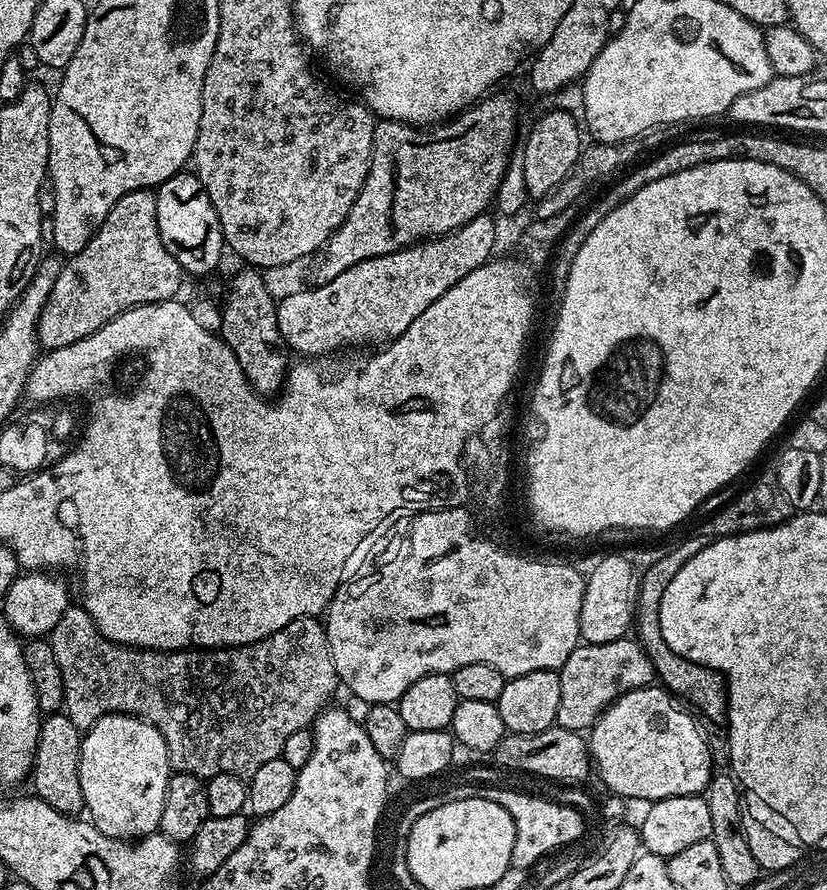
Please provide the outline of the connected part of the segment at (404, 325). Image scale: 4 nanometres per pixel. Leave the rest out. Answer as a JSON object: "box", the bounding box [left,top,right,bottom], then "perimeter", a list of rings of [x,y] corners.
{"box":[276,215,495,358],"perimeter":[[[491,215],[476,216],[468,224],[455,228],[447,236],[438,236],[409,244],[398,252],[391,252],[378,258],[370,258],[358,262],[358,266],[350,266],[338,278],[325,284],[309,287],[309,292],[292,292],[276,306],[278,330],[284,343],[293,353],[301,352],[304,358],[321,358],[336,352],[340,347],[352,348],[355,344],[372,344],[383,346],[397,340],[435,300],[442,298],[450,286],[457,284],[466,274],[478,270],[478,266],[487,264],[493,259],[495,248],[495,222]]]}

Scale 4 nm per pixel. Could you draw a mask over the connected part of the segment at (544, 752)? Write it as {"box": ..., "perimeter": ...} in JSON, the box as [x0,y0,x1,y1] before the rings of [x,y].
{"box":[494,726,594,786],"perimeter":[[[553,726],[542,730],[538,734],[518,734],[513,732],[505,735],[504,739],[500,741],[500,744],[495,750],[494,759],[497,760],[501,769],[507,770],[512,774],[525,774],[529,772],[532,776],[541,776],[544,780],[557,780],[560,786],[576,786],[588,776],[588,771],[593,771],[594,765],[592,763],[592,757],[588,750],[587,739],[579,732],[571,732],[565,728],[559,726]]]}

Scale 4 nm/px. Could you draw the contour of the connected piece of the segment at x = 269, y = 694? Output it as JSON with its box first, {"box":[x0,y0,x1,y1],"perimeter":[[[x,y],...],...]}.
{"box":[50,606,338,778],"perimeter":[[[70,606],[62,618],[58,618],[58,626],[50,634],[50,643],[54,650],[54,658],[58,658],[58,670],[62,670],[64,683],[63,711],[81,730],[92,728],[103,716],[119,714],[122,716],[136,716],[140,720],[150,722],[166,738],[166,746],[170,754],[170,762],[177,773],[188,772],[191,776],[207,778],[214,774],[238,774],[250,778],[265,762],[278,760],[282,757],[282,746],[297,730],[311,729],[316,723],[316,717],[333,703],[332,695],[338,689],[338,677],[334,658],[328,641],[328,629],[315,616],[303,616],[262,638],[253,644],[239,644],[237,648],[205,648],[203,650],[181,650],[178,652],[157,652],[155,648],[131,648],[128,644],[115,644],[98,630],[98,626],[90,618],[90,614],[83,606]]]}

